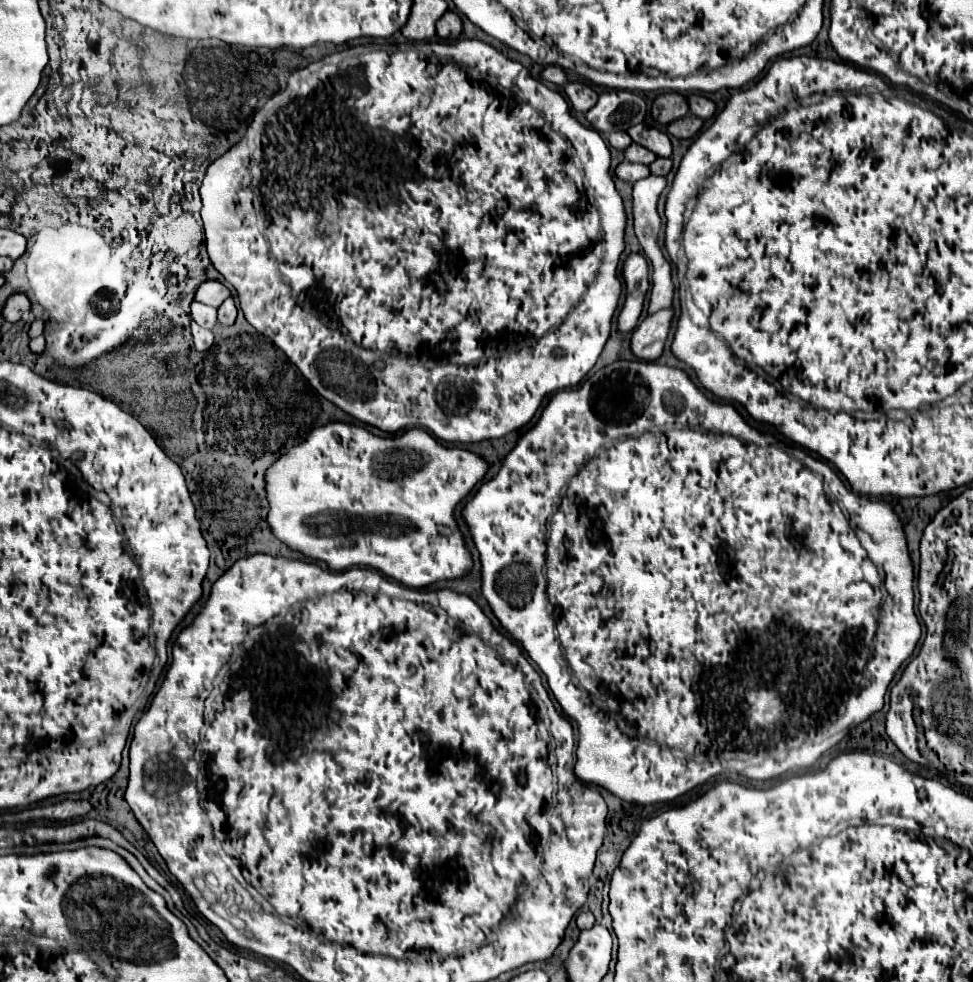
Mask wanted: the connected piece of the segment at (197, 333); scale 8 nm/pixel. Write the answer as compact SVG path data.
M191 322L189 328L191 328L191 336L193 336L195 350L197 352L207 352L213 346L213 332L197 326L197 322Z

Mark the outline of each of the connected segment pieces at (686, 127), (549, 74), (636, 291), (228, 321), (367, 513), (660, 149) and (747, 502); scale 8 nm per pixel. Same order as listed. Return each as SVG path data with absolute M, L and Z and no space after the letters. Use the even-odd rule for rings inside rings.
M689 114L685 118L679 118L679 120L671 122L667 126L667 134L675 136L675 138L691 138L701 130L701 126L703 126L703 120L693 116L693 114Z
M545 66L543 72L541 72L541 78L549 80L549 82L553 82L557 86L565 84L565 72L561 68L557 68L557 66Z
M629 254L623 262L623 280L625 280L625 304L617 318L619 332L631 332L637 326L637 320L643 310L643 300L649 290L649 268L647 260L641 254Z
M227 298L219 308L217 308L217 320L219 324L223 326L231 326L237 318L237 308L235 308L235 302L233 298Z
M329 422L325 426L315 428L309 434L309 438L305 438L305 442L293 446L293 450L287 450L283 456L277 458L277 462L273 462L273 466L269 466L269 470L265 470L265 492L269 498L267 518L269 518L269 526L273 530L273 536L279 542L283 542L285 546L289 546L295 552L301 552L307 558L325 562L331 570L347 570L351 566L371 566L409 588L427 588L439 580L463 578L465 574L471 572L473 558L471 558L471 552L467 550L465 536L459 530L459 524L455 522L453 512L455 512L455 506L473 490L473 486L477 482L481 482L485 478L487 472L489 472L489 462L485 458L481 458L475 452L463 450L463 448L445 448L443 444L439 444L437 438L433 438L423 428L409 428L401 436L375 436L369 430L359 428L359 426Z
M637 124L637 126L631 126L627 130L627 134L631 136L633 142L645 146L653 154L671 156L671 140L665 132L661 132L657 128L651 128L651 126L645 126L645 124Z
M641 360L613 362L613 364L605 366L605 368L601 368L599 372L595 372L591 378L587 378L579 388L575 388L575 390L563 390L563 392L555 394L553 400L545 406L545 412L541 414L541 420L539 420L529 432L525 432L525 434L519 438L517 448L509 452L509 456L505 458L505 462L503 462L499 474L497 474L493 480L485 482L485 484L477 490L477 494L473 496L473 500L465 504L465 508L463 508L463 518L465 518L465 522L469 524L471 534L473 534L473 540L475 540L475 546L477 546L477 550L479 550L479 554L481 554L483 596L487 598L487 602L489 602L493 614L499 618L499 622L503 624L503 628L505 628L523 648L527 648L527 642L531 644L529 654L531 654L531 658L537 662L537 666L541 668L541 672L543 672L545 678L547 678L547 684L551 692L553 692L555 700L557 700L559 706L561 706L563 714L569 716L569 718L573 718L573 720L577 722L577 726L579 726L577 764L575 764L575 774L577 774L577 778L581 778L581 780L587 782L587 784L603 786L603 788L607 788L611 794L615 794L617 798L621 798L621 800L625 800L625 802L643 804L643 806L645 806L645 804L675 800L677 796L689 792L691 788L703 784L703 782L709 780L711 776L721 774L721 772L725 772L725 770L737 772L737 774L745 774L745 776L751 780L760 781L780 777L787 778L787 776L790 775L799 776L799 774L805 774L805 772L809 772L811 769L815 771L816 768L807 766L811 766L825 750L829 750L831 746L835 746L835 744L847 734L847 730L849 730L851 726L857 726L859 722L867 720L875 710L881 710L881 708L883 708L885 692L887 692L889 682L893 680L897 668L913 654L915 644L919 642L919 636L921 636L921 624L919 624L919 620L917 620L917 616L915 616L913 564L911 564L911 558L909 558L909 552L907 552L907 542L905 542L903 526L901 526L901 520L899 520L899 518L895 516L895 512L891 510L891 506L887 506L887 504L881 502L881 500L871 500L871 498L867 498L867 496L853 494L853 492L839 480L839 476L837 476L829 466L825 466L825 464L819 462L819 460L813 460L809 454L805 454L803 460L801 460L801 454L805 454L805 452L801 452L799 448L793 448L793 450L791 450L791 456L789 456L783 448L775 446L775 438L773 438L771 434L759 434L757 430L753 430L753 428L737 414L737 410L735 410L731 404L721 404L721 402L709 400L709 398L705 396L705 392L701 388L699 390L699 388L689 380L689 376L687 376L683 370L679 370L679 368L649 364L649 362L641 362ZM841 510L849 512L849 520L843 516ZM491 518L517 518L517 520L515 520L515 524L509 526L511 532L501 532L501 536L499 536L499 530L497 530L497 536L495 536L495 532L493 532L491 526L489 526L489 524L491 524ZM849 522L855 526L857 536L855 536L855 532L853 532L853 528L851 528ZM857 537L871 538L869 540L873 538L873 541L870 543L867 541L866 543L866 539L864 539L865 543L861 546ZM557 558L585 558L585 560L581 560L581 562L585 562L585 566L587 566L587 562L589 562L589 570L547 570L547 598L549 598L551 614L553 614L553 616L551 616L551 614L549 614L549 606L547 606L547 598L545 598L545 570L541 570L541 566L547 566L547 560L557 560ZM873 564L877 564L877 568L881 570L881 576L877 574L877 570L875 570ZM881 578L883 578L885 588L887 588L887 598L885 598L883 604L881 604L881 590L879 590ZM595 698L601 700L601 702L611 702L611 704L615 702L617 710L607 708L607 714L603 716L601 706L597 706L597 702L593 702ZM615 718L625 718L625 720L633 722L633 724L637 726L637 728L635 728L635 738L625 736L623 730L617 730L617 720L615 720Z

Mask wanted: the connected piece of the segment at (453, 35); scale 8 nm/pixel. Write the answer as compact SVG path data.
M445 12L437 20L437 36L441 40L457 40L461 34L461 18L455 12Z

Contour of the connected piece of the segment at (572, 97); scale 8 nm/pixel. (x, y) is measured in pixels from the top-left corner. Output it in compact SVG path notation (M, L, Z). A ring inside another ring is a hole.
M581 82L567 84L567 86L565 86L565 94L567 94L573 110L577 110L577 112L589 110L589 108L597 102L597 98L599 98L597 92L595 92L591 86L581 84Z

